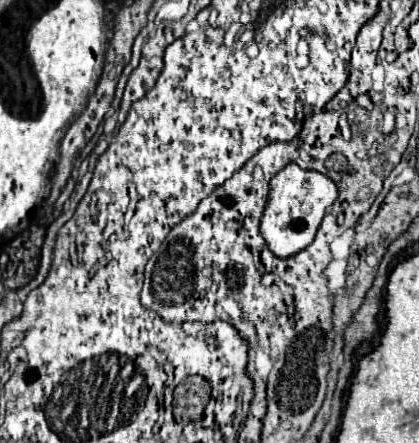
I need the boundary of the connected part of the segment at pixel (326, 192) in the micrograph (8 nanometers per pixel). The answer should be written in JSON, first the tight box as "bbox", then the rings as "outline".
{"bbox":[260,164,338,260],"outline":[[[296,164],[282,168],[272,180],[268,202],[260,218],[260,234],[266,240],[270,252],[280,260],[292,258],[314,242],[316,230],[324,218],[328,206],[338,198],[338,186],[326,174],[314,170],[302,170]]]}

